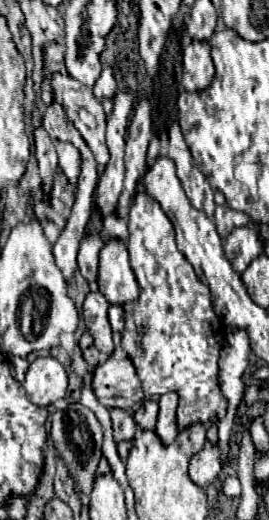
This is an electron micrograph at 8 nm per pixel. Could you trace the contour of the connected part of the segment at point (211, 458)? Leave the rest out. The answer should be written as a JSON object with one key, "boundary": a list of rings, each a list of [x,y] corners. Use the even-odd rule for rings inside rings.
{"boundary":[[[206,443],[206,447],[194,455],[190,459],[190,467],[188,467],[188,477],[198,485],[198,487],[208,487],[218,473],[222,471],[222,463],[220,463],[220,451],[218,445]]]}

